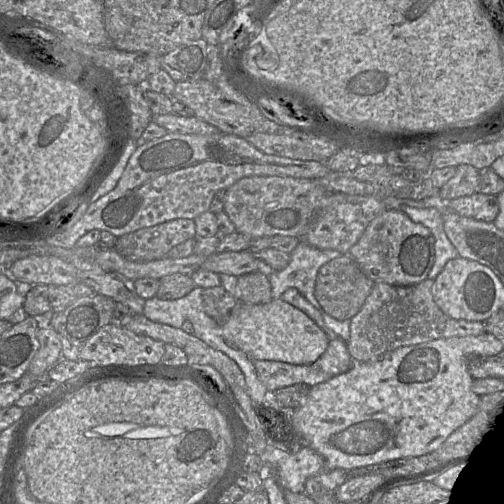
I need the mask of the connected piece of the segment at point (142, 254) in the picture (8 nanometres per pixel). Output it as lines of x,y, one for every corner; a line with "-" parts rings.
179,218
117,237
115,250
124,258
148,262
166,257
176,245
196,238
195,222

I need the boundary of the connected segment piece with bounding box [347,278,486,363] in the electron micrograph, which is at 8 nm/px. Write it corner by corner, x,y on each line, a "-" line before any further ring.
429,278
407,287
374,283
363,307
350,319
347,349
354,362
376,361
385,353
402,346
441,338
478,336
486,332
481,321
455,320
443,313
434,301
433,285
434,280

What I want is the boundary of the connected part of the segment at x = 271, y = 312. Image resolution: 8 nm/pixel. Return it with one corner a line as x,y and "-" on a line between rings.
281,298
271,299
263,304
239,303
221,326
228,342
253,360
309,365
315,362
329,345
327,335
308,315

